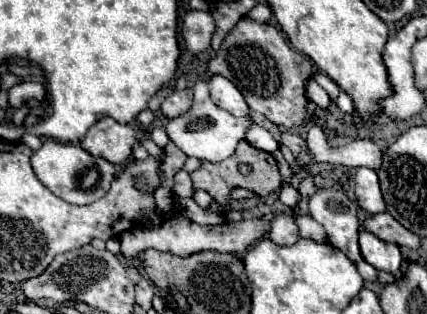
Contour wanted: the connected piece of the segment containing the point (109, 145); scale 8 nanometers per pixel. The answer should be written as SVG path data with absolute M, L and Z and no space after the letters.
M101 118L93 124L87 136L81 140L81 148L91 156L105 158L111 164L123 164L131 156L135 144L135 132L127 124L119 124L113 118Z

